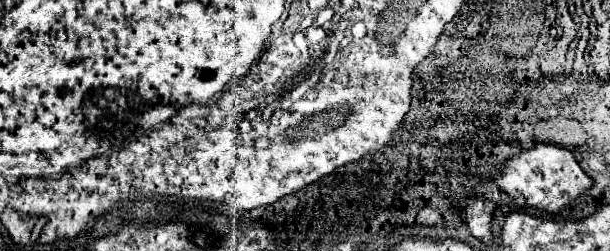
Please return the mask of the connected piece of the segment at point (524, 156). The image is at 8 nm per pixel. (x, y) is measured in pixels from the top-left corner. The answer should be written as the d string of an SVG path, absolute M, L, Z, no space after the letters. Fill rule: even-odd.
M536 142L530 150L524 150L514 158L506 158L502 166L498 166L498 170L500 176L494 178L492 182L504 194L508 194L518 208L538 208L552 214L568 208L576 198L580 198L592 186L592 178L584 174L574 154L554 144Z

